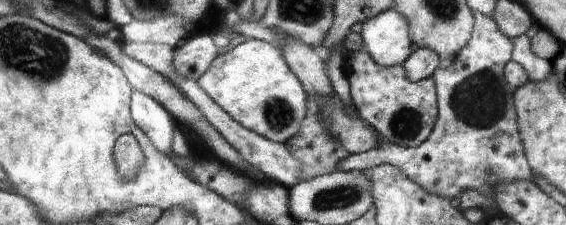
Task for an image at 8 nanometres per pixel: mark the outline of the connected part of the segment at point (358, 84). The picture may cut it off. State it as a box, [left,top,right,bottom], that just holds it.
[344,49,438,147]

